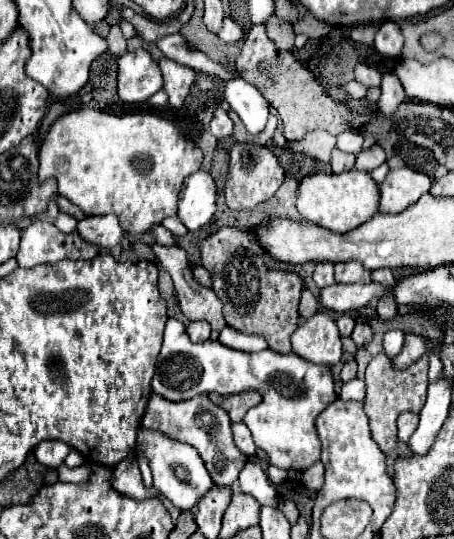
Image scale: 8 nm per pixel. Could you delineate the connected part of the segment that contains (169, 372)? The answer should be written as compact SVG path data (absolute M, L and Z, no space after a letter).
M169 318L159 352L155 376L151 380L155 394L171 402L189 400L195 394L233 394L243 390L257 390L263 400L247 412L245 424L253 440L269 456L269 462L283 470L305 470L319 460L321 444L315 430L315 418L335 398L333 376L329 366L311 364L295 352L279 354L263 350L257 354L241 352L223 346L221 342L191 342L185 326L177 318Z

